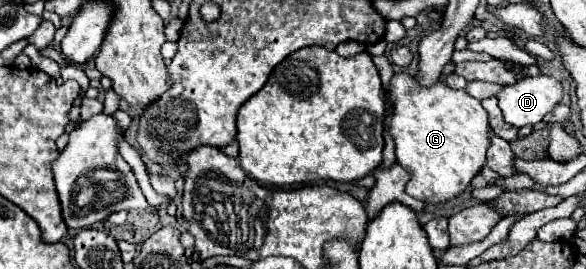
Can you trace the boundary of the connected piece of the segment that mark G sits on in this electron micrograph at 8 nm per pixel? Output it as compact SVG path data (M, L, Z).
M394 74L388 98L394 106L388 130L396 142L396 160L412 172L406 192L426 204L444 204L460 196L486 166L490 126L482 104L464 90L452 90L440 80L422 88L408 74Z

